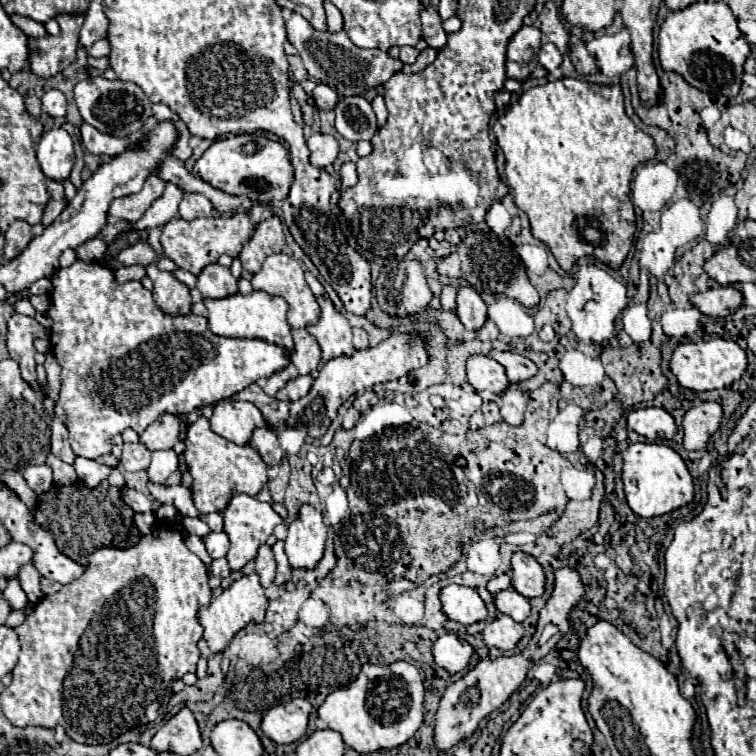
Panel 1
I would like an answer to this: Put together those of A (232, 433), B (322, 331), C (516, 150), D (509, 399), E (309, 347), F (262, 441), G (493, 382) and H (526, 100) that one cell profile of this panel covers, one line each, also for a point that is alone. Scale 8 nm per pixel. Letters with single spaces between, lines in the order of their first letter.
A
B
C H
D
E
F
G

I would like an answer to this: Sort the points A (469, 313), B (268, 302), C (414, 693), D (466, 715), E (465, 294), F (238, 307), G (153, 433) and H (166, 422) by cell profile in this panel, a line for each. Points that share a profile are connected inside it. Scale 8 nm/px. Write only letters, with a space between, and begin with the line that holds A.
A E
B F
C
D
G H

